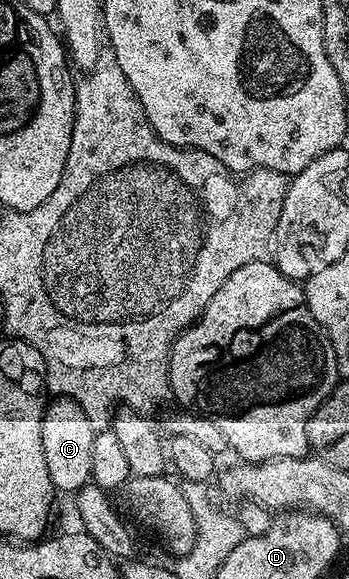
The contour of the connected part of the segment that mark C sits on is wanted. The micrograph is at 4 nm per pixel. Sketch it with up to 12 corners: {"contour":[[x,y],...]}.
{"contour":[[63,395],[42,415],[44,462],[59,493],[92,480],[96,429]]}

